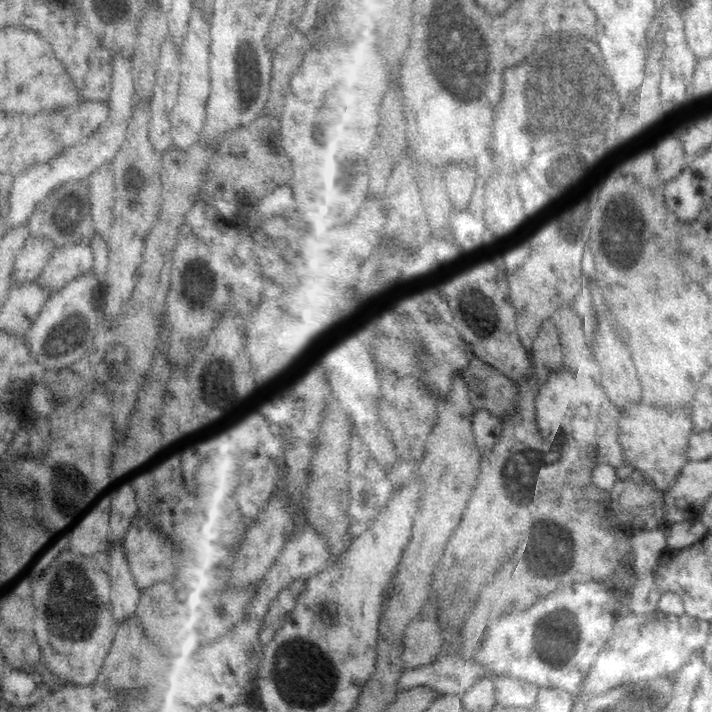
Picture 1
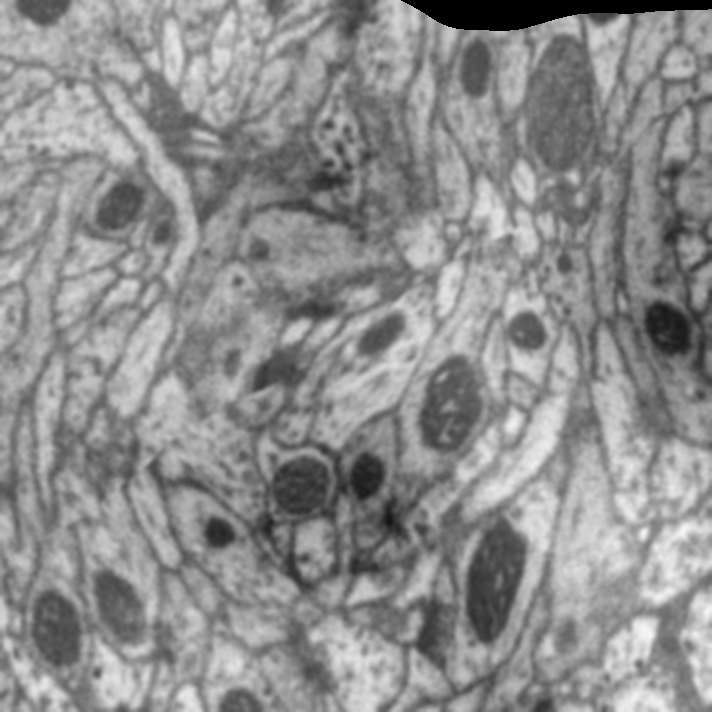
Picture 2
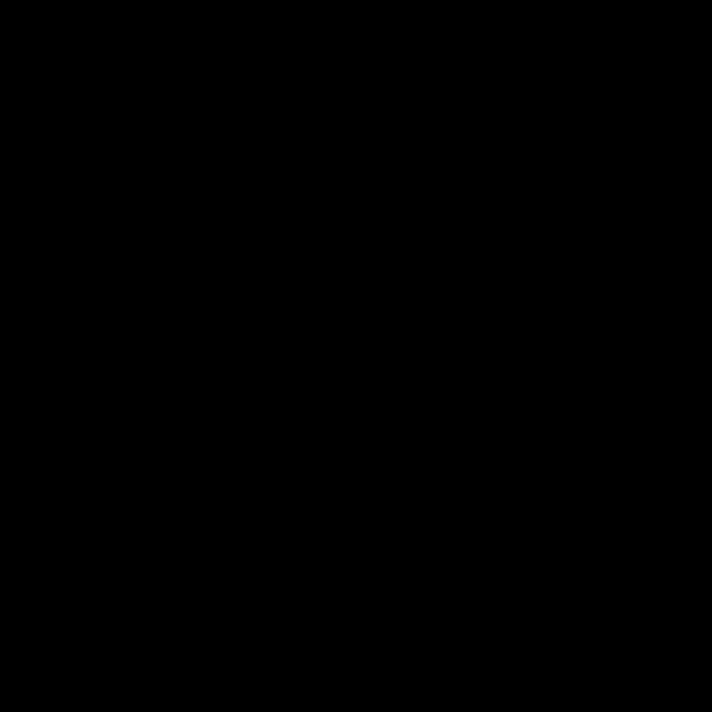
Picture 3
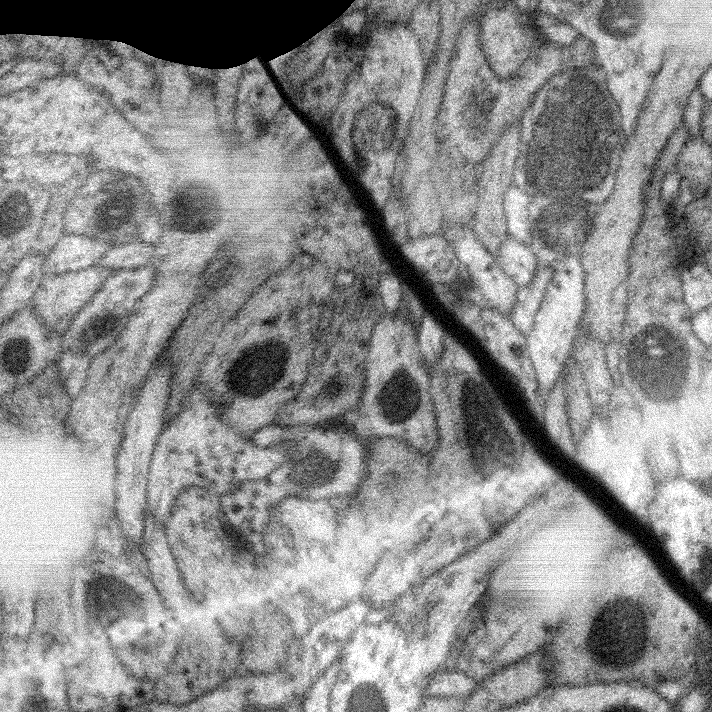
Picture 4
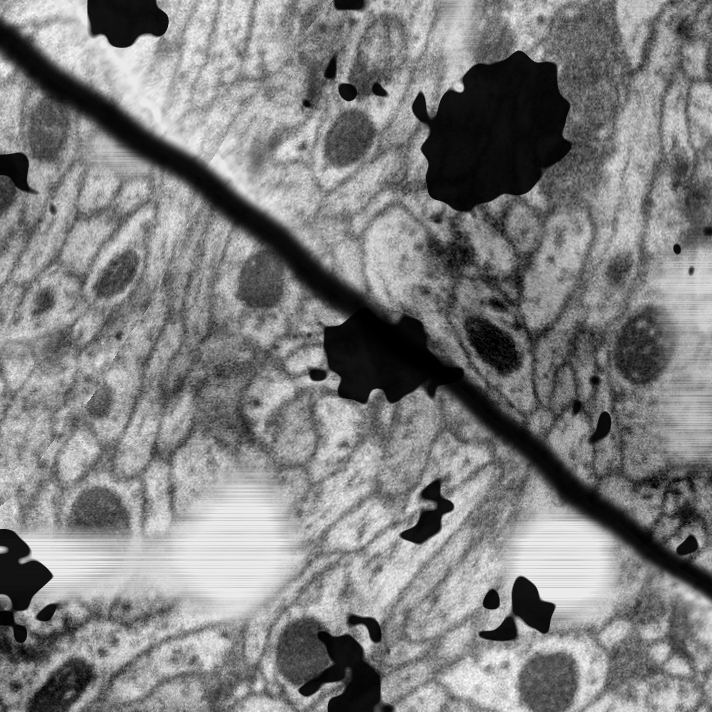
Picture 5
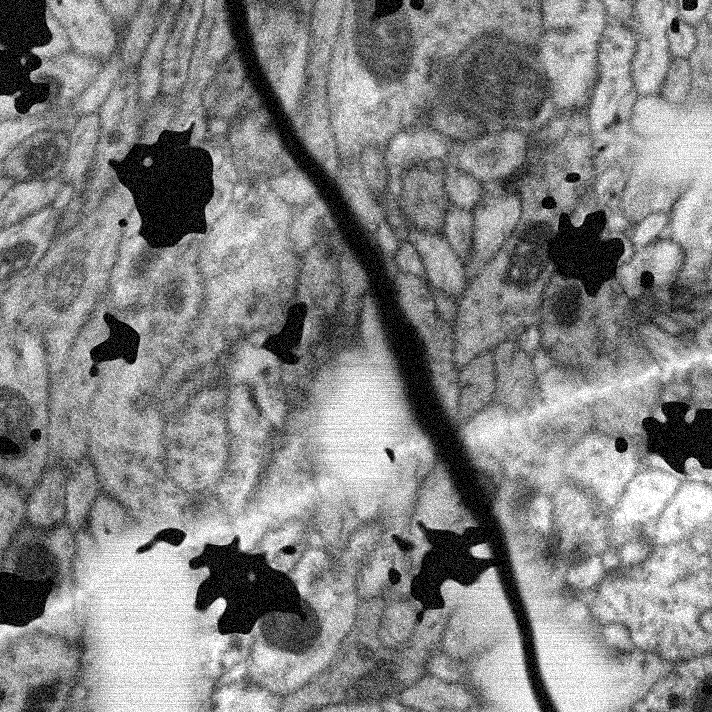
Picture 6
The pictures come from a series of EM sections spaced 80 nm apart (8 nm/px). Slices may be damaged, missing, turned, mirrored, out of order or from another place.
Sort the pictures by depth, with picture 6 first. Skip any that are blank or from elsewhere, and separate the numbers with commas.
6, 1, 5, 4, 2

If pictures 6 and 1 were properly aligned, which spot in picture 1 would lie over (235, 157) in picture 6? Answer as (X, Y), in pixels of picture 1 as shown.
(262, 248)

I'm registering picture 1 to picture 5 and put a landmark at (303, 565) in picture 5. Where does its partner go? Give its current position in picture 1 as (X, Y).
(271, 589)

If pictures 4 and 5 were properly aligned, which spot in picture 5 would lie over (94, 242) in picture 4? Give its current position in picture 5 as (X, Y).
(121, 166)

